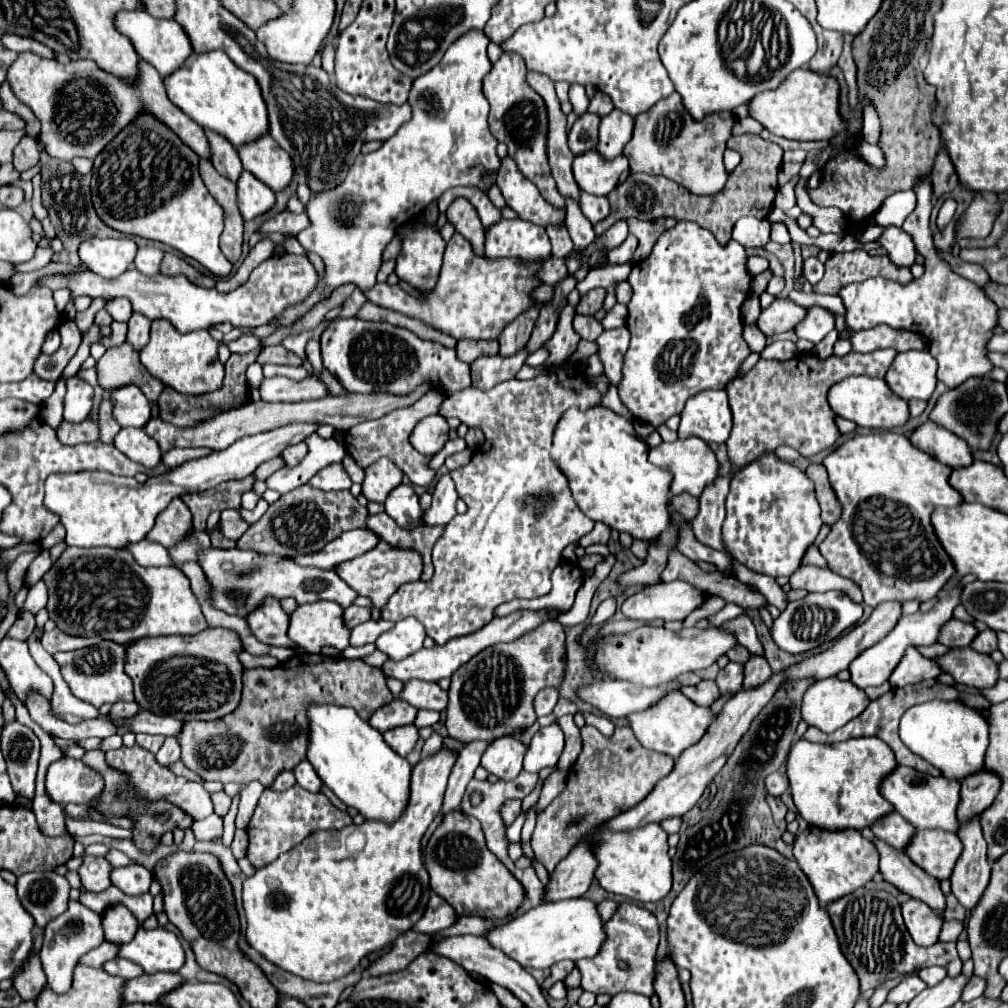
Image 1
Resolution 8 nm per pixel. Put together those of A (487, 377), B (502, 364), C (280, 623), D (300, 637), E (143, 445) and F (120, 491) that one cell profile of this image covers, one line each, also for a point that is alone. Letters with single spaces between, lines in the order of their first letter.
A B
C
D
E
F

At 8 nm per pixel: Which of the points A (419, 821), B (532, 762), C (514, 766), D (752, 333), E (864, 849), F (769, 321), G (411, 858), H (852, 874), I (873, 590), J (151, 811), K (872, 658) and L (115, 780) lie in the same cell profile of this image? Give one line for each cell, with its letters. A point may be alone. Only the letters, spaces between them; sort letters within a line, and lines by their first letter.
A G
B
C
D
E H
F
I
J L
K

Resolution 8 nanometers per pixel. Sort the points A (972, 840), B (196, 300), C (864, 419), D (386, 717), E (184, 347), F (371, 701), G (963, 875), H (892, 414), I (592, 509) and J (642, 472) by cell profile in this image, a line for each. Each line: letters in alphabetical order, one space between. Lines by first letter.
A G
B
C H
D
E
F
I J

